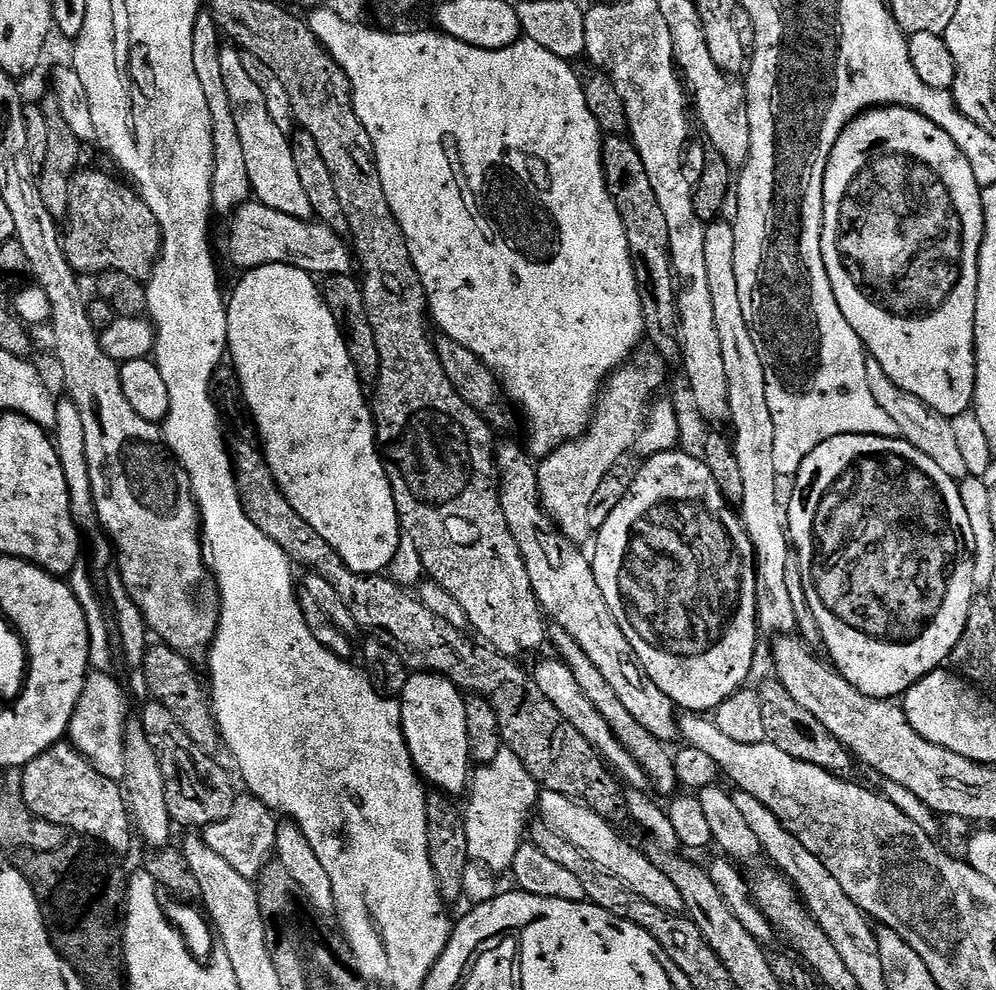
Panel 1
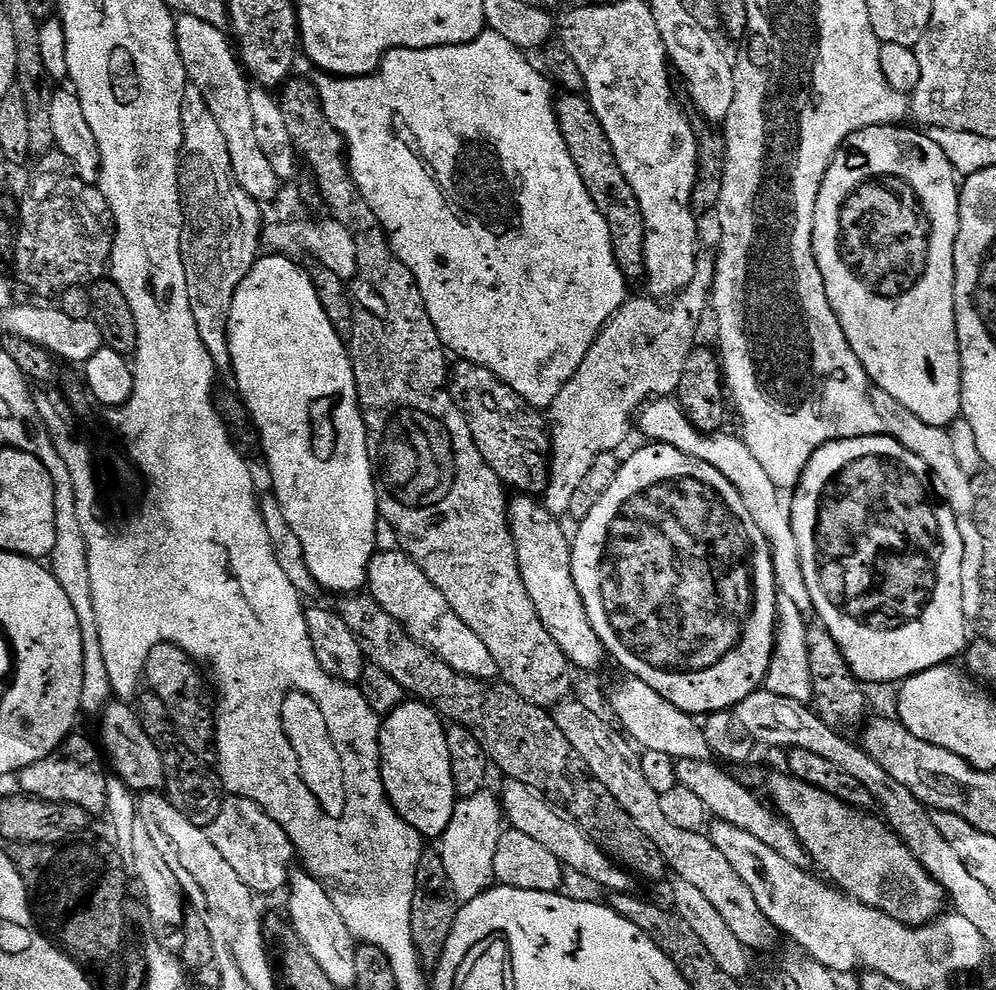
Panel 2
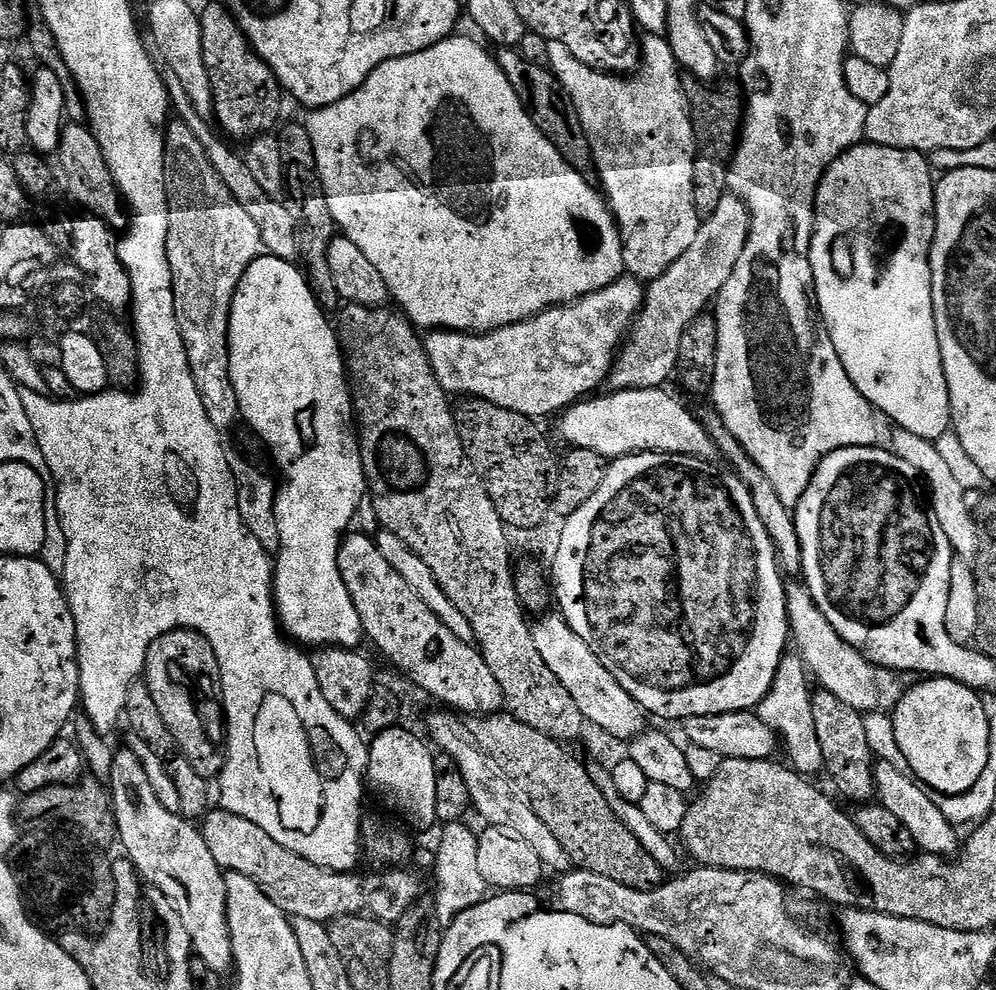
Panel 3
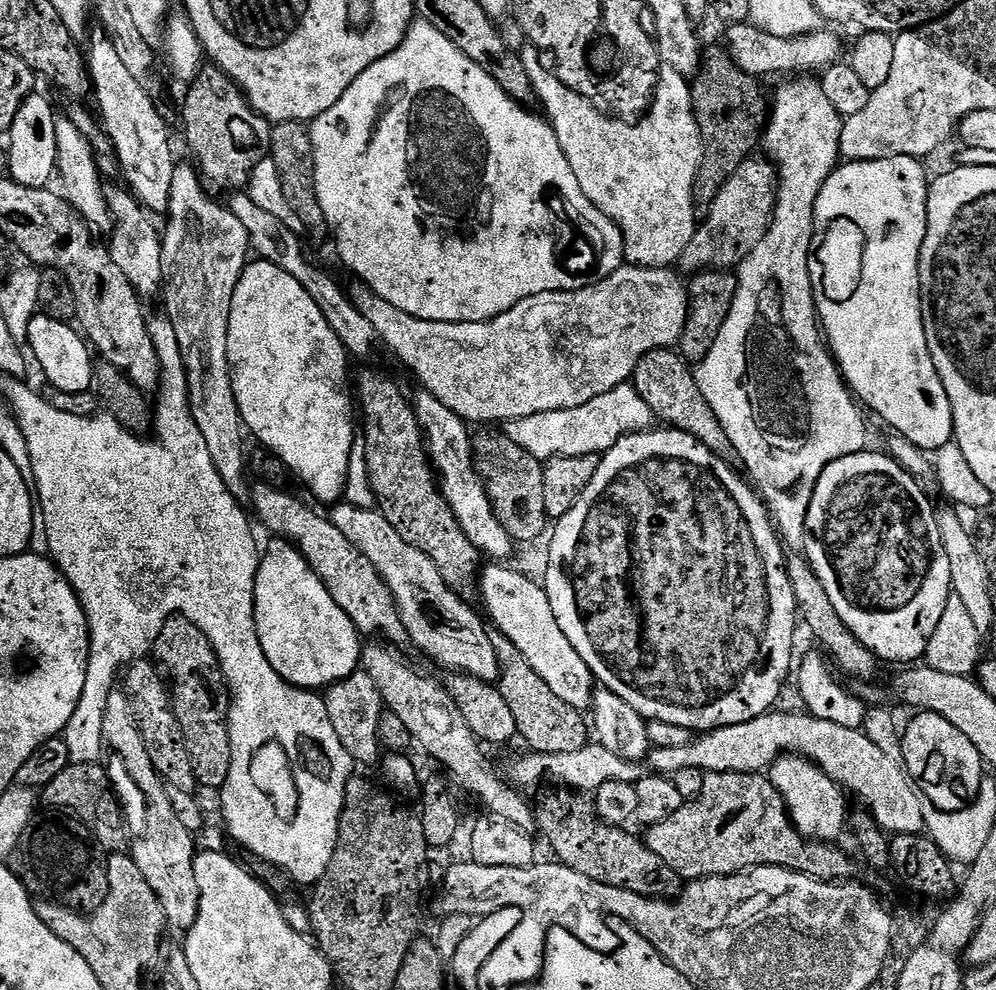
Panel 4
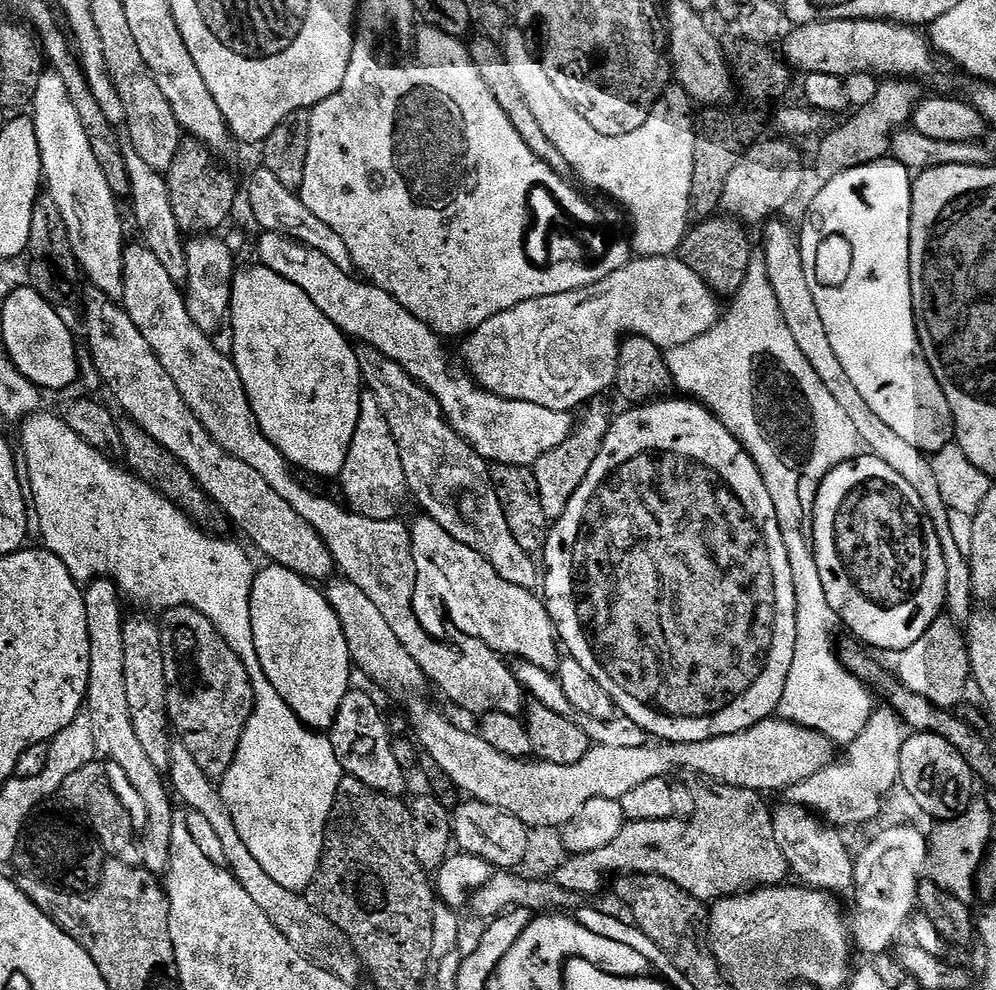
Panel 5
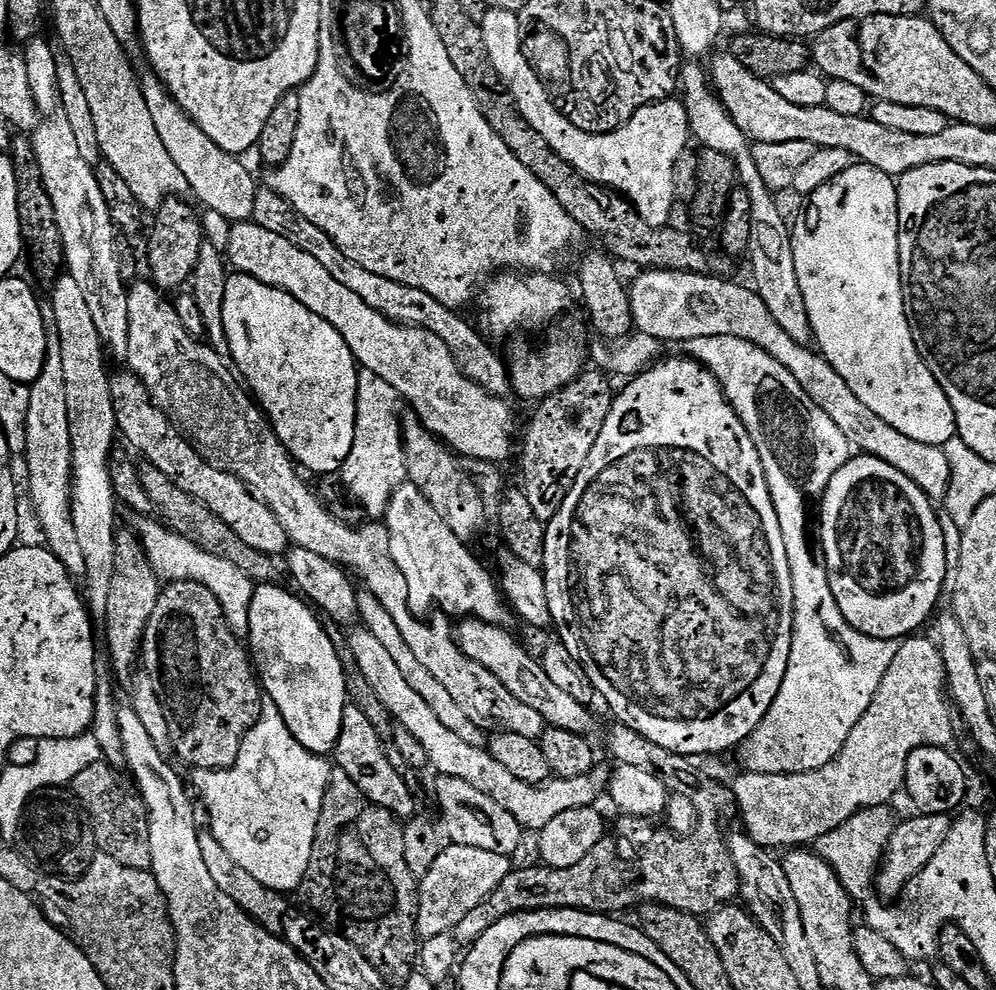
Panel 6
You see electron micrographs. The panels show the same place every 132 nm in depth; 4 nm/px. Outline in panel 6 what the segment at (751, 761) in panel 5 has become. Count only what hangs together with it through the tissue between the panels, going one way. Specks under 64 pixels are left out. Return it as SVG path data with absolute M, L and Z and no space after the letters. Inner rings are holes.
M363 626L357 628L353 633L349 633L346 640L356 662L357 673L366 678L366 682L370 684L374 694L377 694L382 706L386 706L393 721L418 739L426 752L429 765L433 769L436 768L440 776L460 778L462 782L474 786L474 790L482 790L482 794L486 794L486 798L494 798L494 802L498 802L498 806L502 806L506 814L514 814L514 818L524 830L542 829L546 822L558 818L558 814L566 814L566 810L593 807L597 803L595 800L605 795L610 772L603 766L593 768L587 776L565 780L549 778L543 784L527 784L522 782L522 778L514 778L514 774L510 774L510 770L506 770L506 766L502 766L502 762L494 759L487 750L472 746L459 738L458 734L451 733L435 717L434 710L407 685L406 678L399 672L395 661L391 660L387 649L379 644L378 638Z

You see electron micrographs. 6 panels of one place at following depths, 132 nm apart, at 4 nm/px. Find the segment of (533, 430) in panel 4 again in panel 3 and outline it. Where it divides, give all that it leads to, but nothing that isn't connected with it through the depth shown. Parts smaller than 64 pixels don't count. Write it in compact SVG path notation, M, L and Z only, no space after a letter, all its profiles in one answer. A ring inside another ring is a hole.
M627 388L625 392L613 391L612 396L585 398L572 405L559 417L560 432L572 448L589 448L609 458L633 456L636 452L665 452L683 456L699 456L702 460L715 461L718 456L716 443L712 441L699 415L691 412L676 396L664 388Z

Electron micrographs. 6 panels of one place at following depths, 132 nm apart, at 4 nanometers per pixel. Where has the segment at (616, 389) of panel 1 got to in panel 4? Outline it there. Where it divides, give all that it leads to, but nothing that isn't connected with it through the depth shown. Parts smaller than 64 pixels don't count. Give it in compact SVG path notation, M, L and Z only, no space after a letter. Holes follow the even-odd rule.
M750 158L741 168L734 170L726 186L718 190L718 198L714 198L714 202L708 207L694 238L690 238L690 246L686 246L686 250L680 255L678 264L685 273L695 274L705 269L735 269L767 234L776 209L780 177L771 160L756 159Z

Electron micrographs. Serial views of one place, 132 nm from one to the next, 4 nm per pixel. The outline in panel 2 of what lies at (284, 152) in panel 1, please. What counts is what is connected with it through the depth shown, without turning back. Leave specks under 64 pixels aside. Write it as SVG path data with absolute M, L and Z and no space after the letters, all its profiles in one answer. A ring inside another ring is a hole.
M180 16L176 21L176 41L188 79L206 98L210 114L218 121L218 130L226 137L226 150L230 150L230 166L238 186L250 194L256 203L267 206L282 188L278 174L274 174L269 159L258 146L254 130L254 113L250 106L250 80L239 59L233 41L221 29L202 22L202 18Z

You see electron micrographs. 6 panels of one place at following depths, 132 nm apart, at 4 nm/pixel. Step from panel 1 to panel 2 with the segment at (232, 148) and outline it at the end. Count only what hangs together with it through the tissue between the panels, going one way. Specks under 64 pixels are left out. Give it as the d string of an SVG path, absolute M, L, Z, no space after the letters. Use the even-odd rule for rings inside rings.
M191 82L186 86L182 98L182 128L184 130L184 151L180 161L180 198L184 202L184 229L182 230L182 266L186 270L186 290L190 290L190 310L194 310L194 322L202 344L210 354L217 373L228 374L232 370L232 359L228 349L228 319L234 294L256 265L262 252L261 205L256 203L238 182L230 166L230 150L226 150L226 137L218 130L218 121L210 114L202 90Z

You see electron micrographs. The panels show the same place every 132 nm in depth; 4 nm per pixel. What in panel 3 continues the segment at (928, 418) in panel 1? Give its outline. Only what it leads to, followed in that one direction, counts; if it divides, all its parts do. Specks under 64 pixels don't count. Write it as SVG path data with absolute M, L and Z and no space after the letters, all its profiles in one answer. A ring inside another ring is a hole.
M903 430L893 431L891 451L898 458L910 462L924 477L926 487L930 493L930 503L934 514L938 514L938 522L942 522L942 530L946 530L946 538L950 538L952 551L957 557L972 558L980 551L980 539L978 538L978 526L973 509L968 508L969 493L962 486L958 486L958 478L949 469L949 464L942 458L942 454L936 449L933 441L926 438L918 438L918 434L910 434Z

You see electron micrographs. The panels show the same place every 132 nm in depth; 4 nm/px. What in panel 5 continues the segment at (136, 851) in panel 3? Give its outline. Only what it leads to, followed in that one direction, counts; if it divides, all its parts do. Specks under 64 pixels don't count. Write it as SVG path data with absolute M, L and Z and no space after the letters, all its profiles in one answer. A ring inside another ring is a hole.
M97 578L83 589L86 606L86 626L90 634L90 670L86 714L93 727L93 740L97 753L105 761L113 760L124 771L128 784L140 795L144 803L144 816L148 819L148 848L143 849L142 860L149 872L160 874L168 867L169 838L172 836L172 802L165 777L150 762L134 734L130 722L130 706L126 702L126 654L124 653L124 621L126 613L120 609L122 594L111 578Z

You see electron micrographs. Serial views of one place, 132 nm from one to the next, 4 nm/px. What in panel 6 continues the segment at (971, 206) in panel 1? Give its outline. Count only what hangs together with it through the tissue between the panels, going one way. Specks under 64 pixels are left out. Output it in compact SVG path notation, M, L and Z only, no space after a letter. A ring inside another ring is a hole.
M853 163L850 170L838 174L826 186L807 197L804 217L791 229L795 269L802 288L815 347L838 370L854 390L858 402L882 418L898 434L942 446L957 439L954 410L934 374L918 354L904 309L900 255L898 254L897 181L868 164Z

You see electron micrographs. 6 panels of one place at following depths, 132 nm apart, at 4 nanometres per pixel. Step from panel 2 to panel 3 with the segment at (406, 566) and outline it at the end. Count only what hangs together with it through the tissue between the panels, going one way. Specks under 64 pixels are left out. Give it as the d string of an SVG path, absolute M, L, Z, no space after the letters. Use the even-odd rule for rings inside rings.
M351 536L340 545L340 573L362 618L365 637L369 641L372 639L377 648L396 667L401 668L426 695L441 700L444 703L441 705L460 714L469 712L469 717L472 718L497 715L506 704L504 691L502 686L498 686L498 678L494 678L494 670L490 670L484 653L475 643L454 634L454 630L444 624L438 614L434 614L434 610L426 606L426 602L422 602L420 595L410 587L406 578L402 578L402 574L398 574L398 570L388 561L373 537L371 540L368 536Z

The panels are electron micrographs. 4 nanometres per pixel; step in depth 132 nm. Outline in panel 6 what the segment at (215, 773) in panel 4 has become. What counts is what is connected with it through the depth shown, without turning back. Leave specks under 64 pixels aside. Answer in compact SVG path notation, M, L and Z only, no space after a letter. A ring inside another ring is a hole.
M173 580L161 587L158 606L154 606L150 622L146 622L142 668L150 674L154 694L158 694L158 702L162 702L166 726L170 726L173 753L196 768L192 770L232 768L246 734L260 717L262 689L241 637L228 629L222 606L210 590L189 580Z

